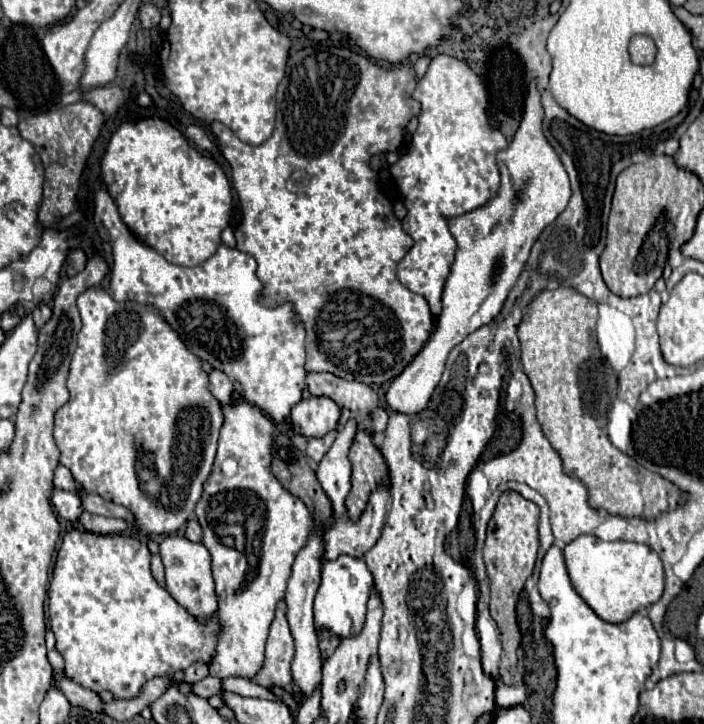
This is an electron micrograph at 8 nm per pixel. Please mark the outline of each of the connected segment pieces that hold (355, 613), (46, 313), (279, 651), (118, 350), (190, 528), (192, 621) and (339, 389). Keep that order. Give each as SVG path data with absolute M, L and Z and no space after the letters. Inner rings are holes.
M338 556L336 560L326 560L322 564L322 580L314 600L314 622L316 628L330 628L340 638L354 636L360 632L366 616L366 604L372 588L372 574L364 564L364 558Z
M38 304L38 306L34 308L34 322L36 322L36 328L42 328L42 326L50 320L50 316L52 316L50 308L48 308L46 304Z
M280 600L266 640L264 666L260 668L260 672L256 672L252 682L264 688L274 688L274 686L284 688L294 698L302 700L304 696L300 696L300 692L294 692L294 684L292 684L292 670L290 670L292 656L294 656L294 640L286 618L286 604L284 600Z
M92 286L78 296L78 310L82 316L82 330L78 334L78 342L76 342L78 348L74 350L74 356L70 362L70 376L66 384L70 390L70 400L56 410L56 420L54 420L54 440L56 440L56 446L60 448L60 464L70 468L72 476L76 478L76 482L82 484L86 492L96 492L98 496L110 498L114 504L122 504L128 510L132 510L136 516L138 528L142 532L172 534L194 512L196 502L200 500L200 494L202 494L202 484L210 476L212 462L216 456L216 446L218 446L218 434L224 424L222 404L210 392L208 374L202 368L202 360L188 350L188 346L180 340L174 328L160 316L160 312L154 306L138 304L138 302L116 302L108 290L104 290L102 286Z
M188 520L188 524L186 524L186 538L188 540L192 540L192 542L200 542L202 540L202 528L200 528L200 524L198 524L198 520Z
M70 530L64 538L62 538L62 546L58 550L56 556L56 564L54 564L54 572L52 572L52 582L48 588L48 600L50 600L50 624L52 624L52 632L56 636L56 650L62 654L64 658L64 672L68 678L72 678L74 682L78 682L80 686L94 690L94 692L102 692L108 690L112 692L114 698L122 698L122 700L130 700L136 698L140 688L154 676L172 676L178 670L186 670L190 664L202 662L202 664L210 664L212 656L216 654L216 644L218 644L218 634L220 634L220 622L218 622L218 614L214 612L206 622L200 622L196 616L192 616L190 612L186 612L166 590L166 586L160 586L152 572L150 572L150 550L146 548L146 544L142 544L136 538L130 536L120 536L120 534L92 534L92 532L80 532L80 530Z
M328 372L308 374L306 388L312 396L328 396L350 412L362 412L364 422L370 422L370 414L378 408L378 394L372 386L366 386L362 382L348 382Z

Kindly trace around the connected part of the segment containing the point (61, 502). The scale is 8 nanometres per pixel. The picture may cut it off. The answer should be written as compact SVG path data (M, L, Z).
M54 490L52 492L52 504L54 504L54 510L58 512L58 516L62 516L64 520L70 520L70 522L76 522L80 518L80 514L84 512L82 502L74 492Z

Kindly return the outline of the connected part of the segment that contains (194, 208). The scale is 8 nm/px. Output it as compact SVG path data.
M160 118L140 122L124 122L110 138L102 158L102 178L114 198L120 218L128 230L144 244L158 250L168 262L180 266L202 264L222 244L220 232L230 224L232 188L224 170L212 160L202 156L180 130Z

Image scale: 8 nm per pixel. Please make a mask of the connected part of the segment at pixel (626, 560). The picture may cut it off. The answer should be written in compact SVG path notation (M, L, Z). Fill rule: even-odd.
M578 536L564 548L564 558L572 586L582 600L606 622L618 624L634 612L660 600L664 592L664 568L660 556L638 542L604 542L596 536Z

